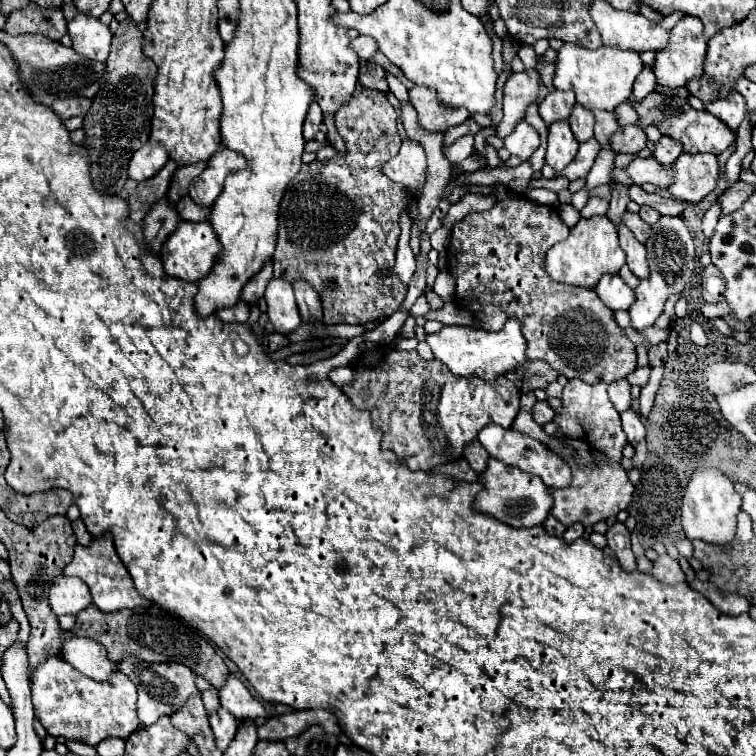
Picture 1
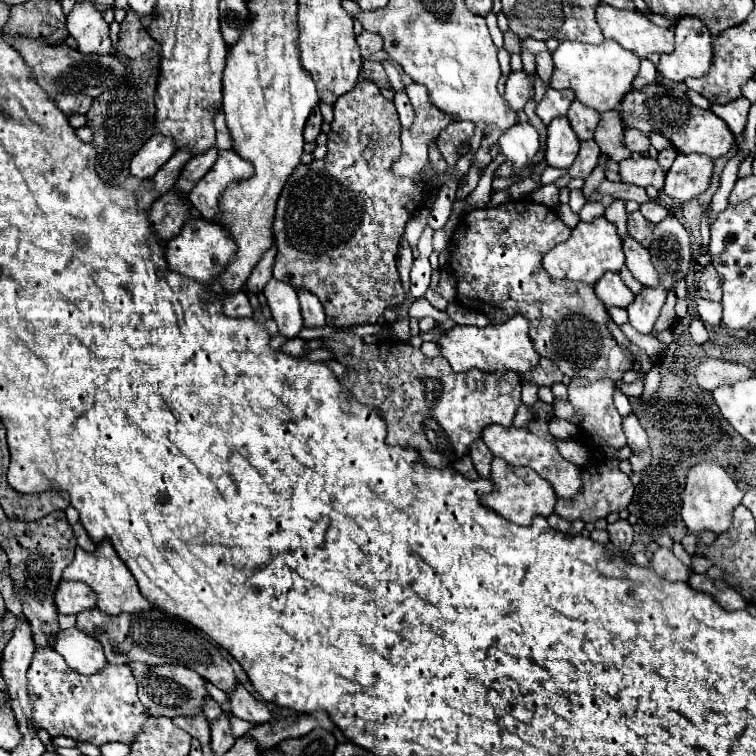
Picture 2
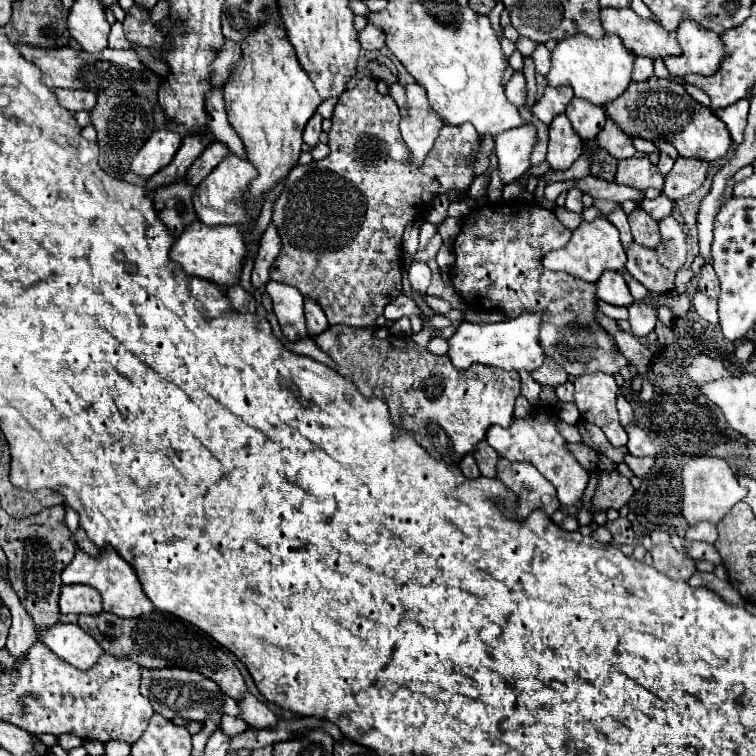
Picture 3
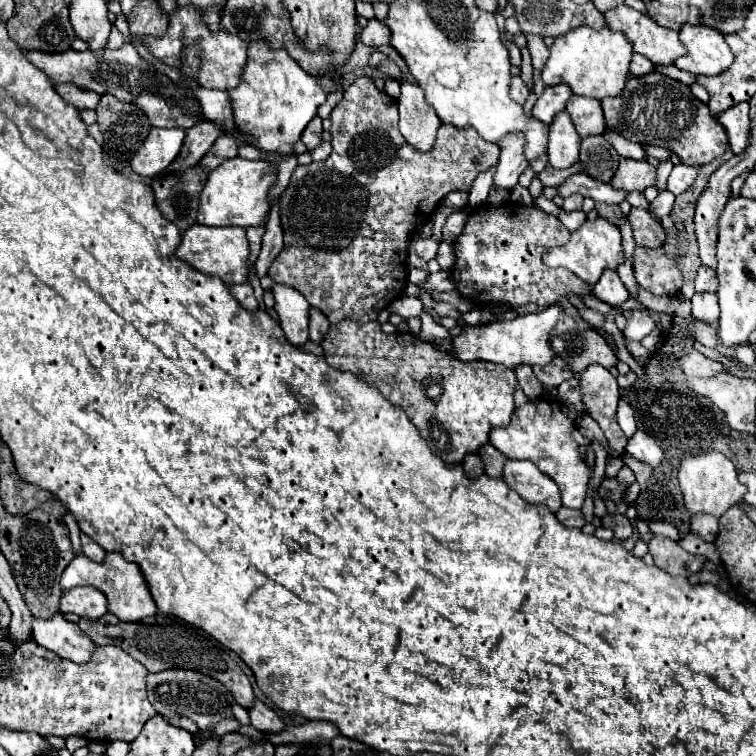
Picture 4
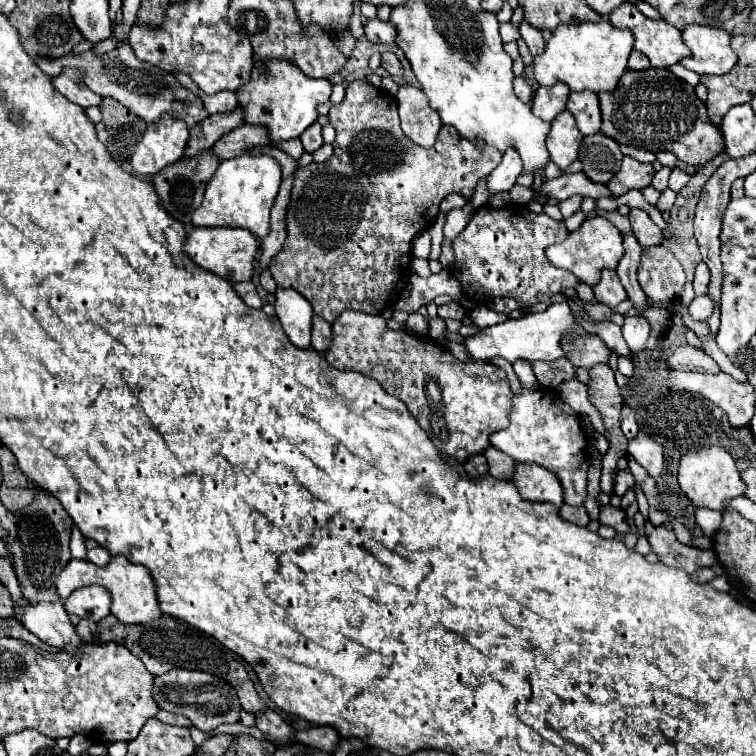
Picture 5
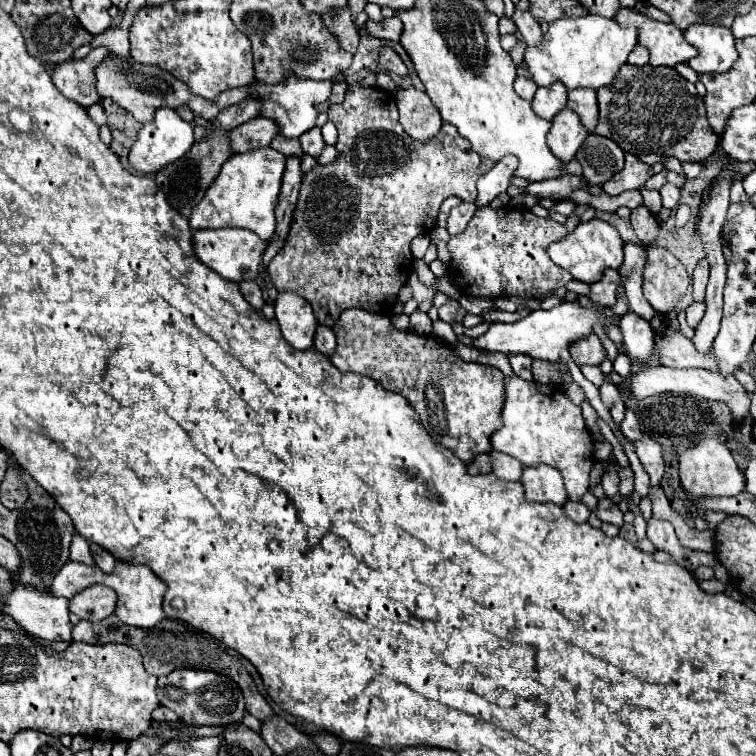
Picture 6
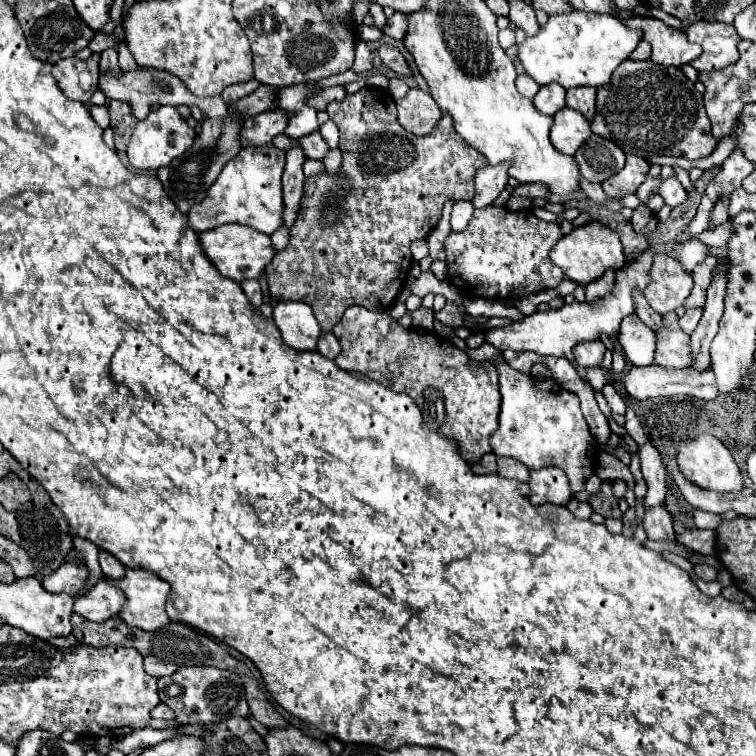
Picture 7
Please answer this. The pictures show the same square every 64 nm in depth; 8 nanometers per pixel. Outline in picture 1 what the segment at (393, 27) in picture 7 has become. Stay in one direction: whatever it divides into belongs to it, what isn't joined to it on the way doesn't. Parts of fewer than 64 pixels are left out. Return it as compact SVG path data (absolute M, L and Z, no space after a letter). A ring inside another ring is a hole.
M358 36L350 44L352 44L352 50L358 54L358 58L362 60L370 60L378 52L376 40L372 40L370 36Z

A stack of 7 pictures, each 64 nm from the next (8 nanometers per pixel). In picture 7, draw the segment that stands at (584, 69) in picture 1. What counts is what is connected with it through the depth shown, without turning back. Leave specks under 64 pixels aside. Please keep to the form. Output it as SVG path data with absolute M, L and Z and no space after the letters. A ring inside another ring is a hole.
M580 10L550 16L548 24L540 28L540 32L526 42L518 50L518 58L524 64L526 72L540 84L546 86L550 82L558 82L564 88L576 86L604 86L610 82L612 72L624 62L632 50L642 40L640 30L632 30L622 24L616 16L602 14L586 14Z

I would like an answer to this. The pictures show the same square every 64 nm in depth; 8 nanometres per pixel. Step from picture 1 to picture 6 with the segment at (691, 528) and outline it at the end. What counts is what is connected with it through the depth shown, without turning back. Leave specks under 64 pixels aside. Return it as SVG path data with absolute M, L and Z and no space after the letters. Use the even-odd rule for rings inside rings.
M702 440L700 444L688 448L680 454L680 484L686 492L700 498L710 496L736 496L744 490L744 476L736 466L730 450L718 440Z

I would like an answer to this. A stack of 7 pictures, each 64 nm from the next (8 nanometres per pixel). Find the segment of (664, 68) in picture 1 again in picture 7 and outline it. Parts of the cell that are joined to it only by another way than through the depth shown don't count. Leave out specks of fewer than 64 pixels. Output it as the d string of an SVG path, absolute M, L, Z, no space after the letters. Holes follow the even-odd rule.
M696 22L686 28L686 36L690 42L702 46L700 58L690 62L698 72L722 70L738 60L736 44L740 42L740 36L732 24Z

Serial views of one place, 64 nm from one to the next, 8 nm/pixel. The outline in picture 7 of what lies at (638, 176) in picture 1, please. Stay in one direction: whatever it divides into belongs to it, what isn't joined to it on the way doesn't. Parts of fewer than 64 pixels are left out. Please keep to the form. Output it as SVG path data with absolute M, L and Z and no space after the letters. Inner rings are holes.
M634 154L626 156L626 166L606 182L602 182L602 188L612 198L622 198L626 194L634 194L638 186L646 180L650 170L650 164L644 158L638 158Z

